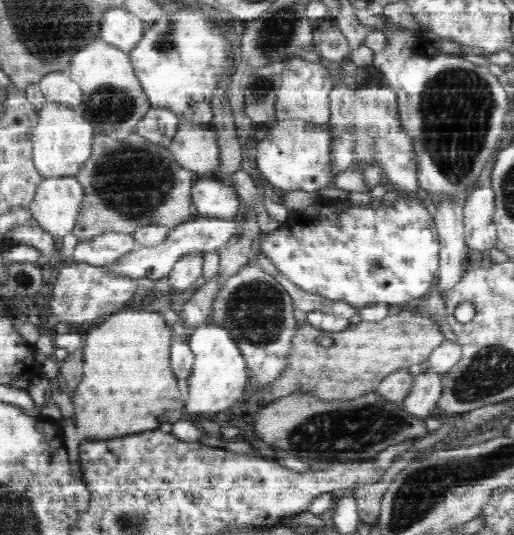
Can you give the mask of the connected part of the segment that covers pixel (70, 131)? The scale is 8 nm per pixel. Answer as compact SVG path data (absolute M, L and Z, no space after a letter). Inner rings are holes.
M46 102L38 111L38 123L32 129L32 157L40 176L76 176L92 156L93 138L96 134L93 125L83 118L79 108L64 104Z

